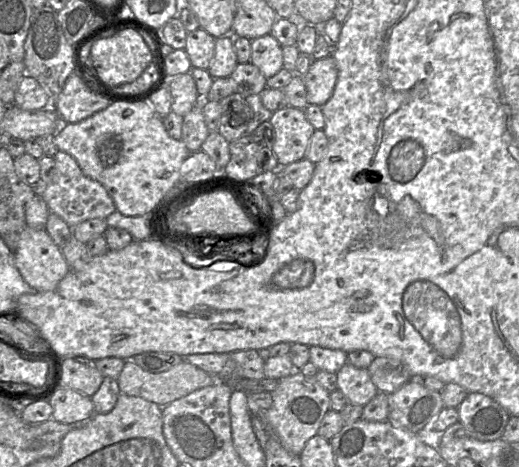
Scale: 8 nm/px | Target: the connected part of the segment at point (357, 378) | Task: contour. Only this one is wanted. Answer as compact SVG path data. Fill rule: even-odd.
M346 363L336 373L337 387L351 404L365 406L378 394L367 368L357 368Z

